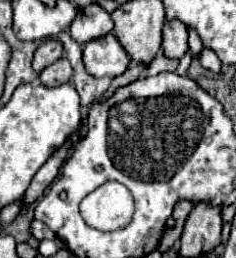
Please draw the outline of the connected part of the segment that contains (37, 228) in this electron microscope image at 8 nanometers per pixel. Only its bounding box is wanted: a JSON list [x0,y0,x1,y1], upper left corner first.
[30,220,56,240]

